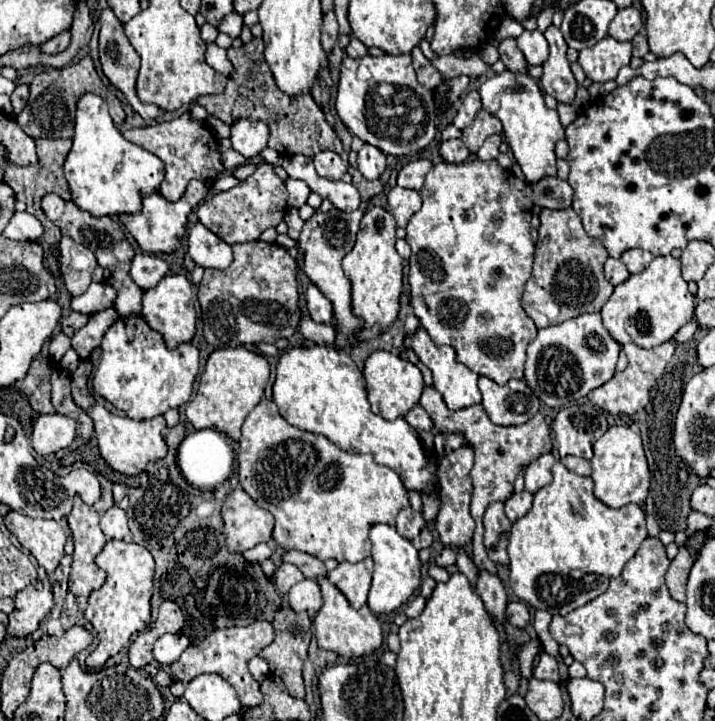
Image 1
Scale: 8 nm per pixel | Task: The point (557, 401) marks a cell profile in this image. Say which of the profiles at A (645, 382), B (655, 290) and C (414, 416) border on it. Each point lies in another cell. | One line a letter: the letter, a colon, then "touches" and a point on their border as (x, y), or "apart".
A: touches (600, 385)
B: touches (608, 331)
C: apart

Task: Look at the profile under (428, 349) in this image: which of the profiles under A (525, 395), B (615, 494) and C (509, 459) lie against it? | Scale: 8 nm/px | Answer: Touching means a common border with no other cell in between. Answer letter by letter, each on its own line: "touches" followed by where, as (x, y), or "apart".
A: touches (478, 389)
B: apart
C: touches (446, 404)

